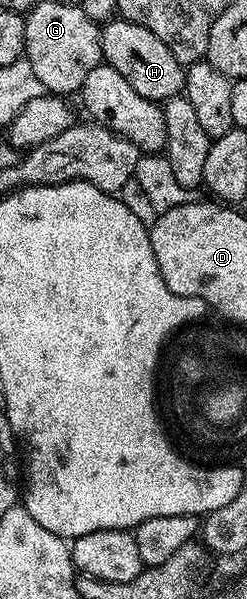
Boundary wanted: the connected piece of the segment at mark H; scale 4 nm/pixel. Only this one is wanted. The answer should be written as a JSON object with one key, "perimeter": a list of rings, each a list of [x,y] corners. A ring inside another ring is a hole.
{"perimeter":[[[116,17],[111,22],[102,24],[99,44],[103,50],[102,62],[117,69],[117,73],[121,73],[121,77],[125,77],[125,81],[129,81],[129,85],[133,85],[133,89],[141,93],[141,97],[166,101],[176,98],[183,91],[184,64],[179,63],[177,57],[169,53],[169,45],[165,45],[161,37],[149,33],[145,25]]]}

